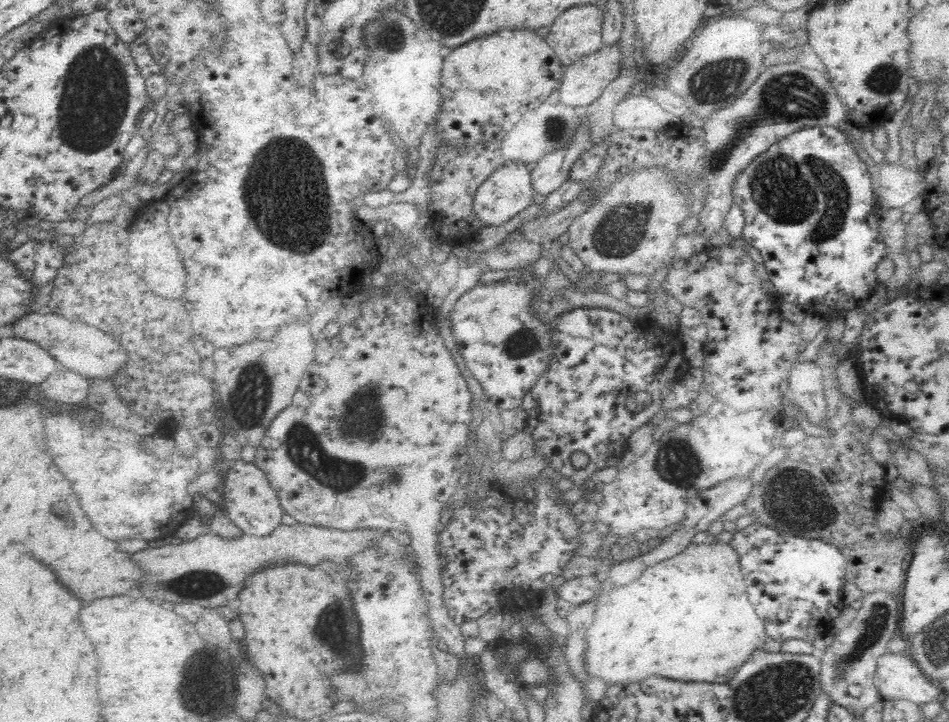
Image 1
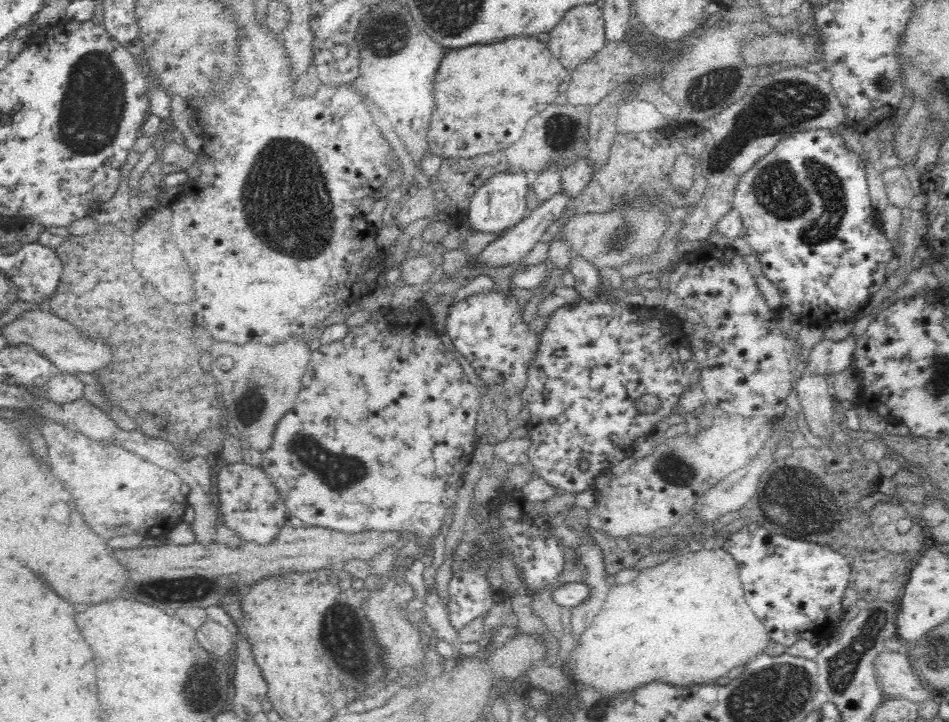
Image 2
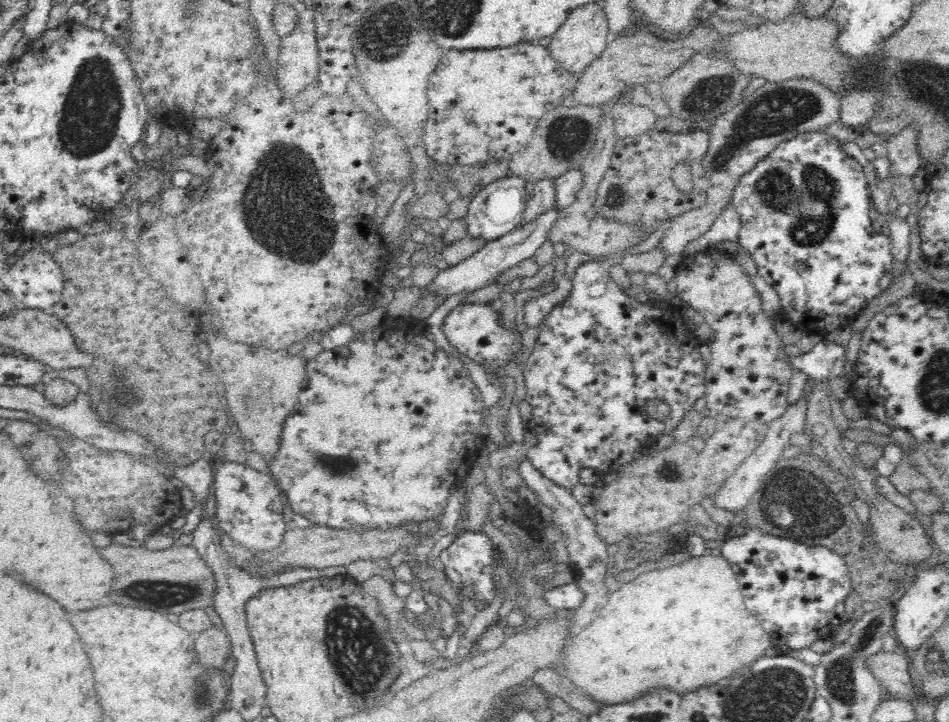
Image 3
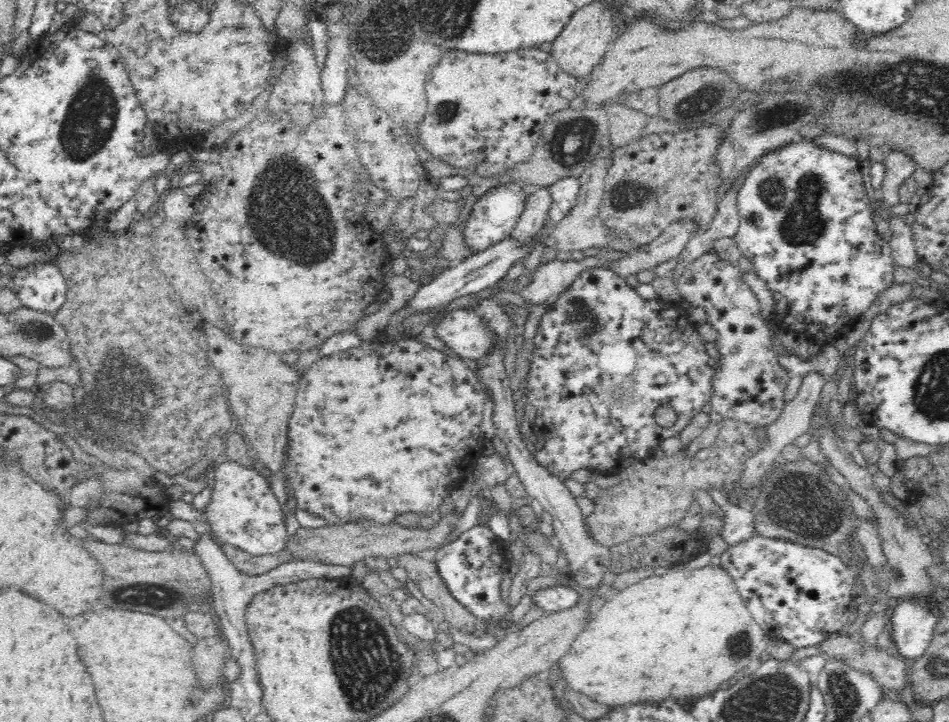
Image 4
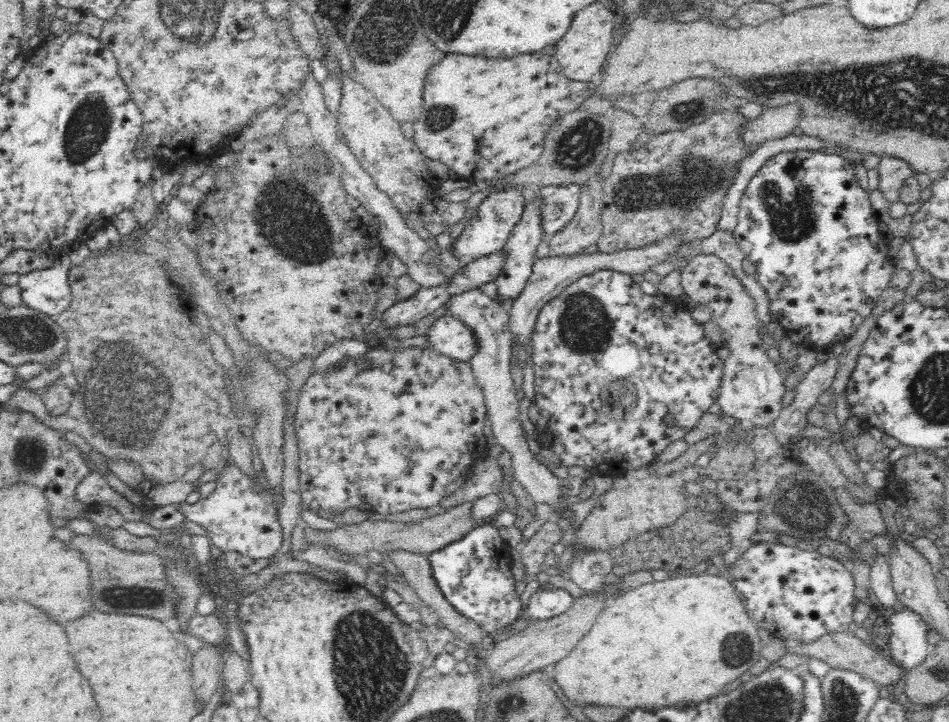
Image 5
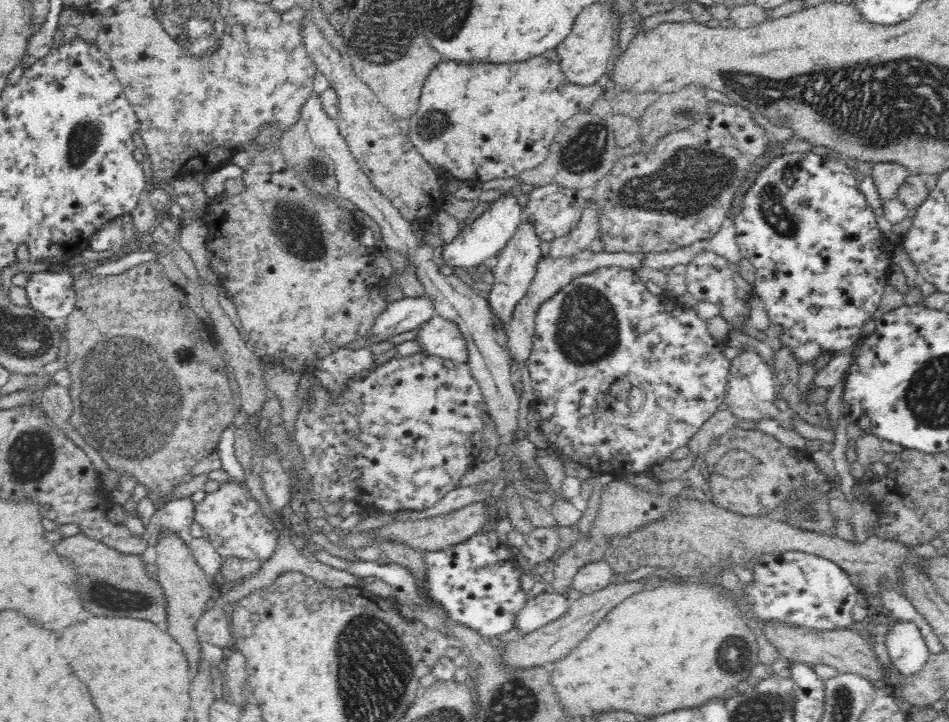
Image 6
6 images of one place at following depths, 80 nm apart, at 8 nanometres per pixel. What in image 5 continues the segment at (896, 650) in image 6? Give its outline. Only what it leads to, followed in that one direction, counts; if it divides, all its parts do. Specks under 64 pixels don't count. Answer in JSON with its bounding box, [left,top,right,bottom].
[887,607,930,670]

